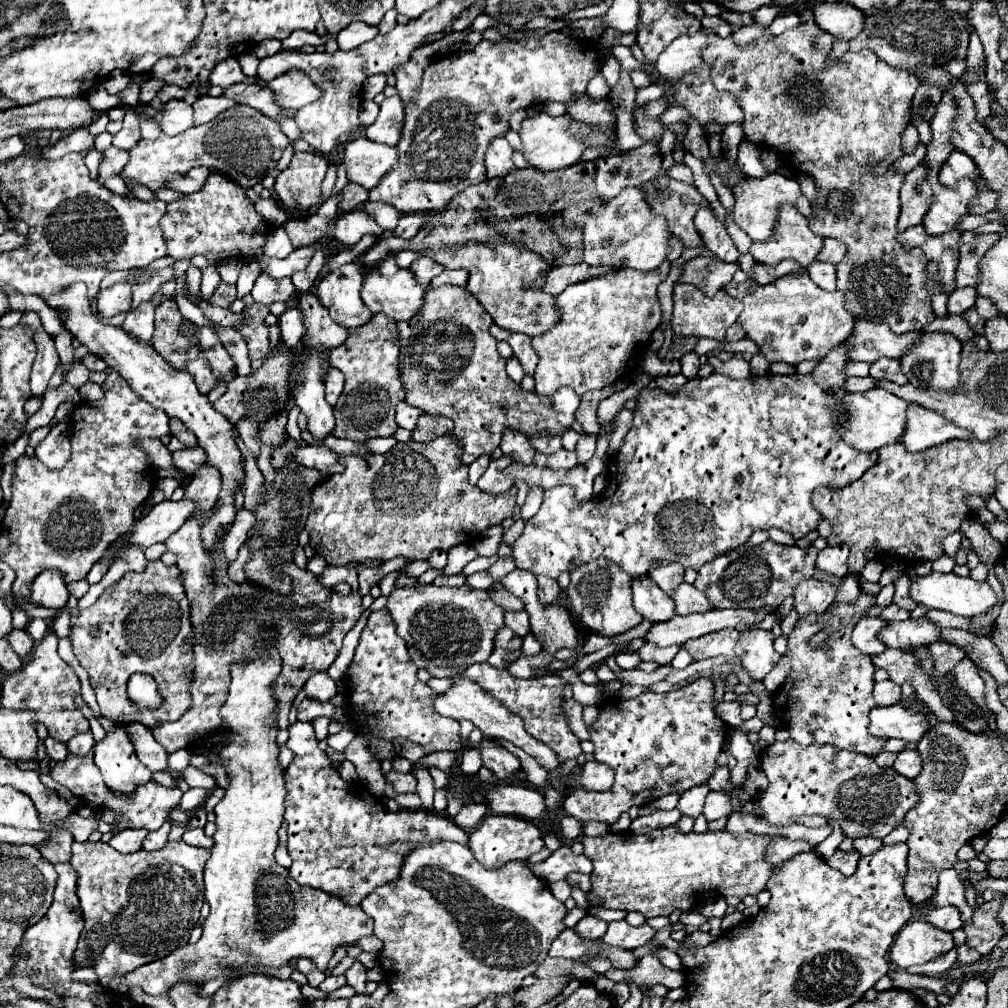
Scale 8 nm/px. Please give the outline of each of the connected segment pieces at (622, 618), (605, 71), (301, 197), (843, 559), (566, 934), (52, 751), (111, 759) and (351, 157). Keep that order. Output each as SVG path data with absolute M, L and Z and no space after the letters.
M605 556L571 570L571 584L567 588L567 594L571 612L577 622L599 636L619 636L643 620L643 616L631 604L631 576Z
M605 56L603 60L603 66L601 66L601 74L605 76L607 80L607 86L613 90L617 80L619 80L619 62L615 56Z
M297 152L285 172L275 180L275 196L293 216L303 218L321 202L319 186L327 174L329 162L313 152Z
M827 546L825 550L819 552L815 566L827 574L845 576L847 574L847 556L849 556L847 546Z
M563 930L551 944L549 956L553 958L581 958L585 950L591 950L593 942L581 942L575 936L575 930Z
M47 738L47 740L45 740L45 748L47 748L47 756L53 758L55 762L67 756L67 748L65 748L65 744L55 742L53 738Z
M115 724L105 738L93 746L93 758L111 790L129 794L141 782L151 780L151 770L137 758L127 724Z
M353 138L345 146L343 160L347 164L347 178L371 190L399 162L399 152L395 146Z

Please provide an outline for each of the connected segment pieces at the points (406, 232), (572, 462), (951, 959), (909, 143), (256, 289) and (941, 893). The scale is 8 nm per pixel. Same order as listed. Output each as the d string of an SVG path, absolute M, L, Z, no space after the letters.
M413 212L413 214L401 216L401 220L399 220L397 228L393 230L393 234L401 234L403 238L411 238L411 236L417 234L417 230L421 228L425 216L427 216L427 214L423 214L423 212Z
M559 450L557 454L553 454L553 456L549 456L549 462L547 462L547 466L551 468L551 470L571 470L571 468L575 468L579 462L577 462L577 454L575 452L567 452L567 450Z
M949 950L947 954L941 954L921 966L909 966L907 972L911 974L927 974L927 976L939 976L943 974L945 970L949 970L953 964L955 964L955 958L957 958L957 952L955 950Z
M909 124L905 129L904 133L904 151L906 154L912 154L919 142L918 131L917 128Z
M261 274L255 280L255 286L251 290L251 296L253 296L255 302L269 306L273 302L287 302L293 292L295 292L295 286L291 284L291 278L273 280L273 278Z
M947 868L939 874L939 886L937 886L937 894L933 896L933 904L937 907L953 905L959 908L963 922L971 920L973 908L967 904L965 898L965 886L961 880L957 880L957 870Z

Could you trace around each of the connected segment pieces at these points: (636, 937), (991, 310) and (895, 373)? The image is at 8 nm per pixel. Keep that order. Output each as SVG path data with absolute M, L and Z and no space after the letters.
M621 920L621 922L611 922L607 932L599 938L599 942L607 944L607 946L617 946L617 948L633 950L633 948L643 946L649 940L653 940L655 932L657 930L651 928L647 922L641 924L641 926L631 926L625 920Z
M979 296L979 300L975 302L975 310L985 318L985 320L989 320L989 318L993 318L993 314L999 314L997 310L995 310L995 306L993 306L993 302L989 300L989 298L985 298L985 296Z
M883 362L883 378L895 384L907 384L905 374L901 372L901 362Z

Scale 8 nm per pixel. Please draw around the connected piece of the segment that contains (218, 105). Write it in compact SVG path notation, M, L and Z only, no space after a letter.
M201 96L195 100L193 108L195 108L195 126L199 124L205 124L205 122L211 122L213 118L217 118L217 114L233 108L237 102L233 102L231 98L225 98L225 96Z

